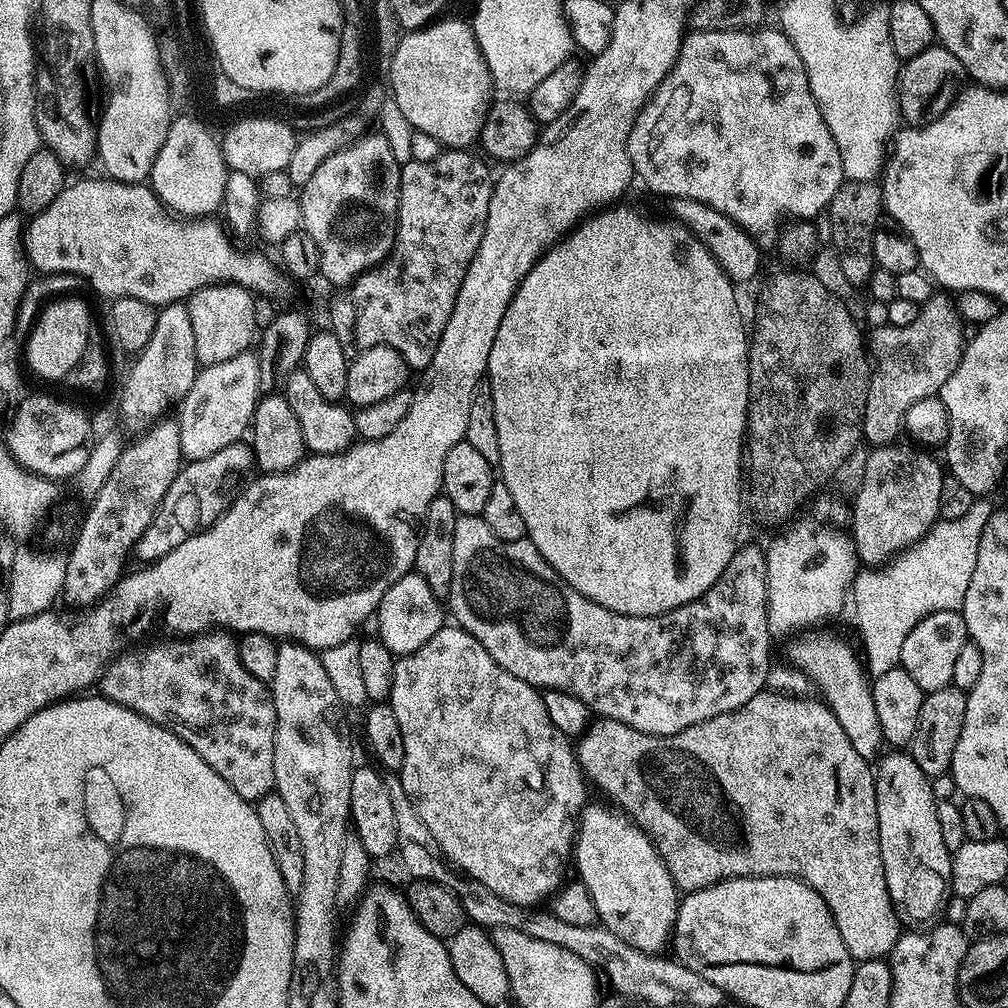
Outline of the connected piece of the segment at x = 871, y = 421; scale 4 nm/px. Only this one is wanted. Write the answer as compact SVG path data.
M944 295L941 300L936 300L936 308L928 308L928 316L918 314L914 322L910 322L912 328L902 326L901 328L873 328L866 347L870 353L872 363L872 378L868 381L868 397L866 398L866 410L864 411L864 434L863 439L868 440L872 446L883 446L891 444L897 439L905 427L905 416L915 403L922 402L935 397L946 386L946 378L954 374L954 370L960 361L960 355L964 352L966 343L965 333L956 336L956 326L961 320L952 320L956 313L956 306L952 300L944 304L948 299Z

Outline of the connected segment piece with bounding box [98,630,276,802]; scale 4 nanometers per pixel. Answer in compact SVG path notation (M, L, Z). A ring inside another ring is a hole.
M214 630L191 638L171 638L165 644L156 644L145 652L123 656L105 669L98 681L99 695L115 704L126 706L142 714L150 722L169 728L182 738L199 756L244 800L255 802L273 795L274 782L274 734L276 711L270 699L265 681L254 678L238 658L236 640L227 631Z

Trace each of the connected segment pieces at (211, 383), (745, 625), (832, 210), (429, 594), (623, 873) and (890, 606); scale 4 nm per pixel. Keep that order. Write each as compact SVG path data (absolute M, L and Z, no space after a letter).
M249 350L225 362L205 365L197 371L193 385L180 402L178 413L182 441L180 453L187 461L210 457L237 443L243 437L241 435L247 433L262 395L261 366L259 353Z
M457 515L454 522L454 578L446 597L446 604L450 609L451 619L453 616L456 619L453 621L459 627L467 630L474 638L478 638L478 642L486 646L490 658L494 658L498 666L514 674L514 678L522 678L522 682L526 682L537 690L562 690L566 694L574 694L574 698L586 702L589 713L605 720L617 720L634 730L642 730L646 734L669 736L678 734L698 722L718 718L718 714L738 710L738 706L746 706L750 698L765 691L767 674L773 663L771 652L772 643L774 643L772 632L768 629L767 565L768 557L763 547L759 548L756 544L748 544L745 548L744 545L737 547L734 558L730 558L730 566L722 570L718 582L714 582L714 586L710 586L710 590L706 590L706 594L702 594L694 602L678 606L678 610L670 610L661 616L627 616L618 614L614 610L606 610L606 606L598 606L598 602L590 602L590 598L578 594L578 590L574 590L574 586L566 583L556 573L554 566L550 566L550 562L546 562L546 558L538 554L531 540L525 538L506 542L498 538L494 530L490 530L490 526L486 526L483 515Z
M846 182L831 200L828 215L831 218L831 245L837 250L843 271L848 280L857 288L863 287L875 268L873 258L872 234L877 228L878 216L882 214L883 193L872 182L860 184Z
M413 570L398 578L398 582L386 590L374 613L374 624L380 627L379 640L389 648L393 656L399 658L418 650L418 646L426 646L426 642L430 642L430 638L434 638L434 634L445 627L446 608L441 597L436 596L430 586L426 586L426 578Z
M585 803L580 811L580 819L576 825L574 841L574 860L576 856L576 872L579 883L590 890L590 898L594 902L599 923L610 930L610 934L618 934L622 942L634 946L643 952L665 951L666 945L672 939L672 928L676 924L676 915L680 909L681 893L676 887L674 878L670 878L670 870L666 870L666 862L652 845L652 839L611 803Z
M973 499L970 510L962 518L936 521L936 525L907 551L897 555L883 570L860 570L850 589L850 612L856 615L856 628L860 631L859 651L869 677L886 674L886 670L900 667L902 642L906 634L917 625L923 616L932 612L960 612L966 602L966 590L970 586L970 574L974 574L974 562L978 562L978 542L982 542L982 530L994 511L991 499Z

